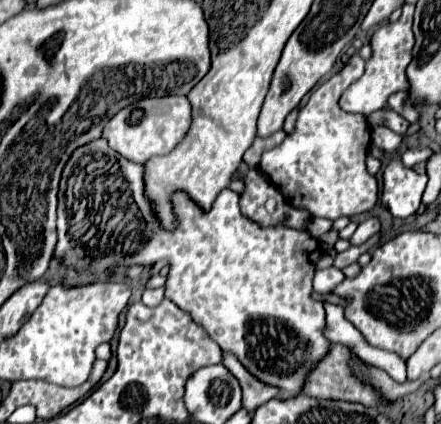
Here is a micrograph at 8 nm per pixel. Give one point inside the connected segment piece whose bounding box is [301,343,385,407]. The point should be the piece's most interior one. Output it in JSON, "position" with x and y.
{"position":[332,379]}

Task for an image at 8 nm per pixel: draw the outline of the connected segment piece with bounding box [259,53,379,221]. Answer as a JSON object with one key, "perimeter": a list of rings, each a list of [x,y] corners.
{"perimeter":[[[355,53],[349,63],[319,85],[307,105],[299,111],[297,129],[283,139],[281,145],[263,153],[259,163],[261,171],[283,187],[280,192],[286,202],[294,208],[309,211],[311,217],[339,219],[353,217],[363,211],[369,211],[377,199],[377,181],[365,169],[365,157],[369,149],[369,125],[363,115],[345,113],[339,107],[341,93],[363,75],[365,63],[359,53]]]}

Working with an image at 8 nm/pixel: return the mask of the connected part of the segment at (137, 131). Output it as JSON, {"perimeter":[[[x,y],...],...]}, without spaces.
{"perimeter":[[[167,95],[159,99],[141,99],[135,105],[121,109],[113,119],[109,119],[101,137],[107,139],[107,145],[133,163],[145,163],[149,157],[167,155],[173,147],[185,137],[185,131],[191,125],[191,107],[187,97]]]}

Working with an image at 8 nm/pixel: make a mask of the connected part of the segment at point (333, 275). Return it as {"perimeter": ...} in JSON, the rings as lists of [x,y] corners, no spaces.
{"perimeter":[[[329,267],[329,269],[323,269],[323,271],[315,273],[315,277],[313,277],[313,289],[317,293],[331,293],[343,279],[345,279],[345,275],[339,269]]]}

